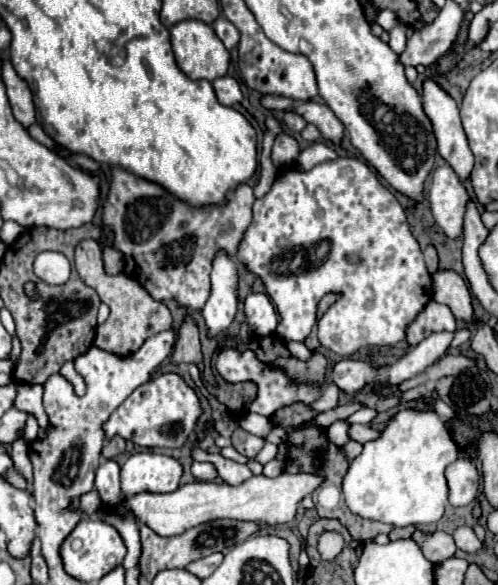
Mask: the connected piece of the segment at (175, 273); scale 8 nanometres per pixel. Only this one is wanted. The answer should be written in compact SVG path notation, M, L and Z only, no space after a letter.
M111 168L111 184L109 194L103 202L103 228L111 236L113 248L117 248L123 254L123 272L131 278L135 278L157 302L175 300L177 306L189 308L189 310L201 310L211 294L211 262L219 250L225 250L229 258L235 258L237 246L245 236L245 230L251 224L251 206L253 206L253 188L247 184L241 184L235 192L229 192L227 206L207 206L207 208L191 208L189 204L173 198L167 190L161 186L147 182L139 176L133 176L131 172L123 168Z

